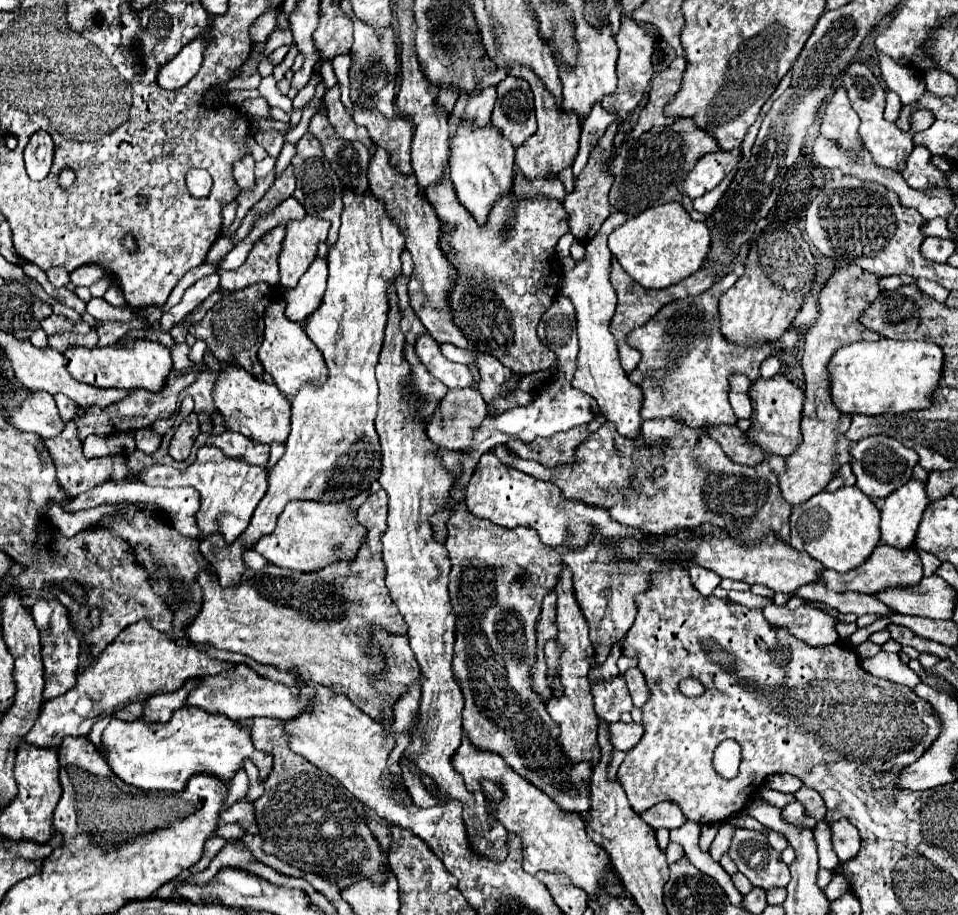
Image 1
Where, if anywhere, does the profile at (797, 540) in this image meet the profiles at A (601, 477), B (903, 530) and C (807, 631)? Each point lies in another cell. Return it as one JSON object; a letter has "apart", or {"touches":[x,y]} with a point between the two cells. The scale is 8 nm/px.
{"A":{"touches":[789,525]},"B":{"touches":[879,524]},"C":"apart"}

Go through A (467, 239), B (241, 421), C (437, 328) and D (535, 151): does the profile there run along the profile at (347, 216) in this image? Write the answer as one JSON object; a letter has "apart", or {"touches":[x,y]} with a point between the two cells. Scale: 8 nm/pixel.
{"A":"apart","B":{"touches":[289,421]},"C":{"touches":[390,216]},"D":"apart"}

